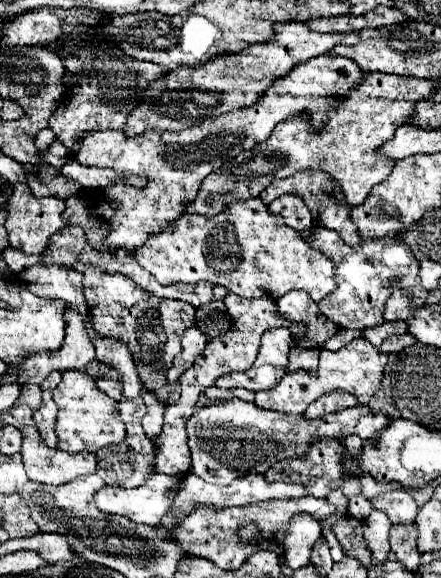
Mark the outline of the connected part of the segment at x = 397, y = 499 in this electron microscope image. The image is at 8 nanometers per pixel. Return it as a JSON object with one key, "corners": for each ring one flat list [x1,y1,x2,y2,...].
{"corners":[[393,490,393,492,380,494,374,498,373,508,387,514,391,524,403,524,409,520,413,522,419,510,413,496,405,490]]}

